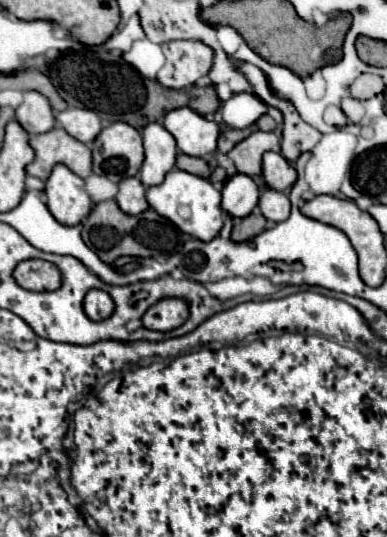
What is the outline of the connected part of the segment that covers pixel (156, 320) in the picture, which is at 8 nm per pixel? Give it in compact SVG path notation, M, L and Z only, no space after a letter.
M162 299L152 305L144 317L142 327L152 331L172 331L188 319L188 305L182 299Z

